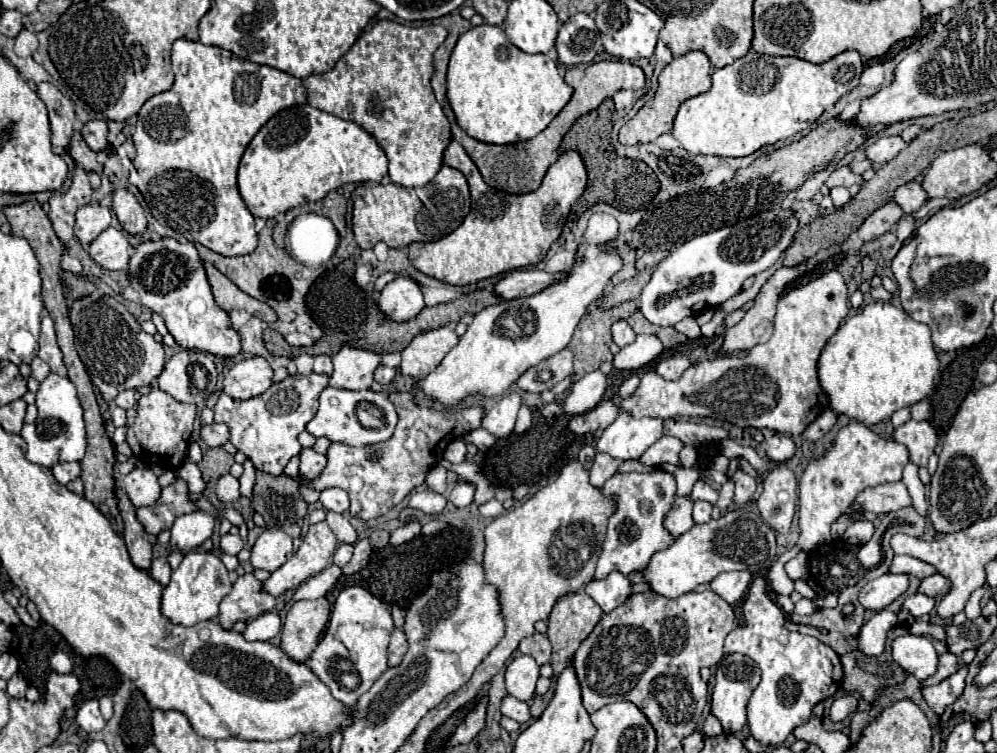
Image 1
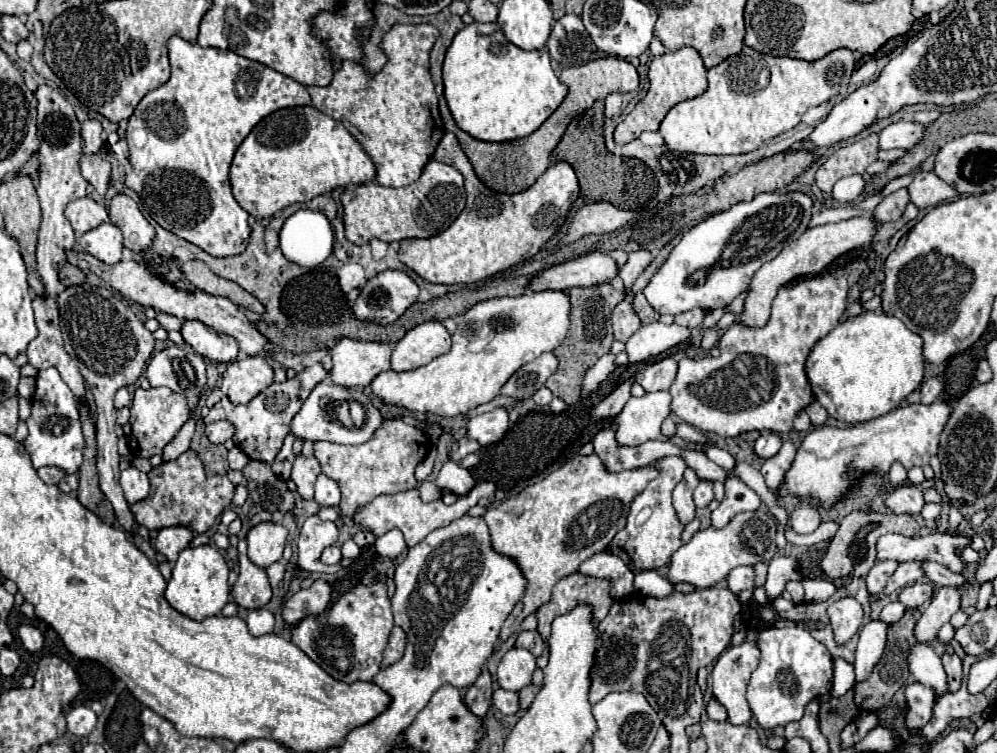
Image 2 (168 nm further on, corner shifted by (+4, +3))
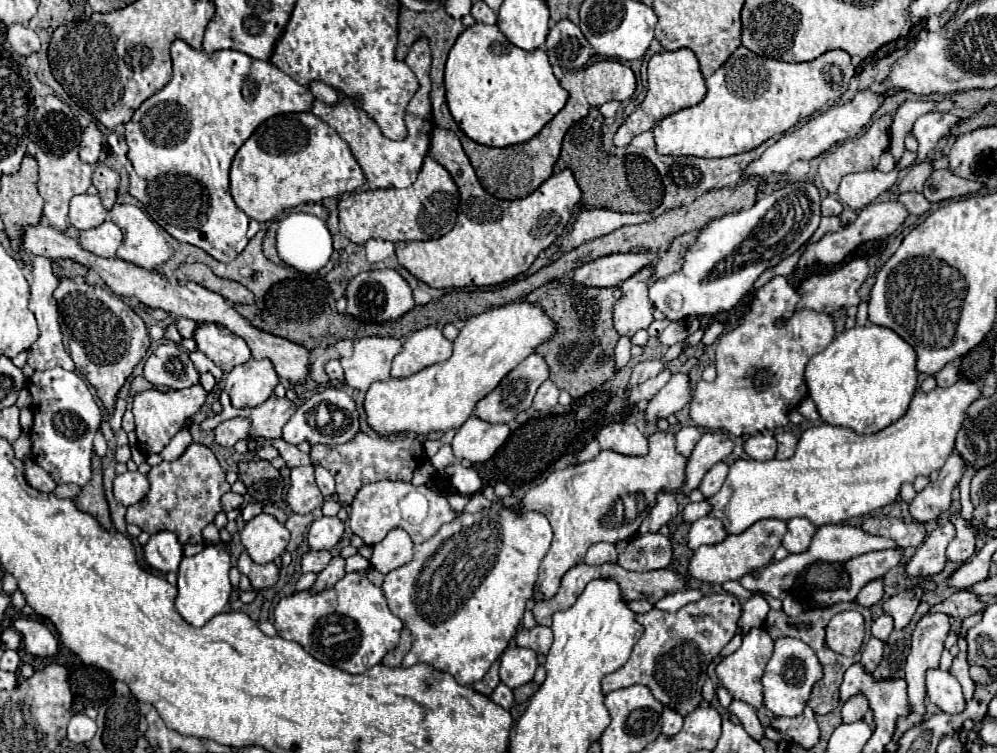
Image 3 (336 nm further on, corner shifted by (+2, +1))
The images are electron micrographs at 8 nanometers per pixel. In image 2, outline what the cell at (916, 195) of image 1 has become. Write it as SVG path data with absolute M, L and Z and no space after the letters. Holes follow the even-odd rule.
M933 171L917 173L915 179L911 181L911 185L907 187L907 191L909 191L909 201L919 209L935 207L937 203L959 195L955 189L951 191L951 187L945 185Z

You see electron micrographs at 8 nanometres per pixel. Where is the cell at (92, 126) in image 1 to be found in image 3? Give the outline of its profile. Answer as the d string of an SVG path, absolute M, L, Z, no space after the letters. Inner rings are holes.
M89 125L83 135L81 135L81 145L79 145L79 159L83 163L95 165L101 153L101 145L103 145L103 135L97 129L97 125Z

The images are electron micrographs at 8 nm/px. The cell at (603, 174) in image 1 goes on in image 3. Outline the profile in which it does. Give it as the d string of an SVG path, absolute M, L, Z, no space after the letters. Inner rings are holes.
M591 109L587 117L577 121L565 135L561 157L557 165L563 169L571 169L577 185L581 187L581 203L587 209L613 209L619 213L645 213L653 211L661 205L663 199L663 183L659 179L657 169L651 161L639 155L631 157L613 157L601 145L601 123L603 115L599 109Z

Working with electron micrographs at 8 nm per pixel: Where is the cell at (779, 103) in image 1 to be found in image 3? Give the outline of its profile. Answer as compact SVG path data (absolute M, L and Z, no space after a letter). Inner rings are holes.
M739 47L707 79L707 95L699 105L681 109L653 127L657 153L673 157L731 157L743 151L751 151L773 135L785 133L803 117L809 117L815 111L821 111L825 105L837 101L847 91L851 75L855 75L855 67L851 65L851 57L845 51L827 51L809 63L785 63L777 59L757 57L747 47Z

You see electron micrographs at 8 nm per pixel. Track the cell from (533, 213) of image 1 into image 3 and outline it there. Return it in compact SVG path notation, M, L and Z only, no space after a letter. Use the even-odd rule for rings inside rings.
M435 127L429 135L429 141L429 157L433 157L449 171L459 189L461 201L457 207L457 223L447 235L433 241L395 243L399 263L413 277L435 289L463 288L467 285L495 287L527 271L537 255L563 233L571 217L571 209L581 199L581 191L575 183L573 173L569 169L563 169L561 173L551 175L531 195L515 201L501 201L481 187L453 131Z

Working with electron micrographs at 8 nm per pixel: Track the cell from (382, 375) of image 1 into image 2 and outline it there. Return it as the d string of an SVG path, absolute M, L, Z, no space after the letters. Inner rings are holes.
M539 291L481 301L461 317L463 321L459 321L453 333L453 347L449 353L407 373L397 373L393 369L383 371L373 379L371 389L385 403L401 405L411 411L441 417L467 413L493 401L519 367L545 351L553 351L567 335L569 313L571 301L565 291Z

